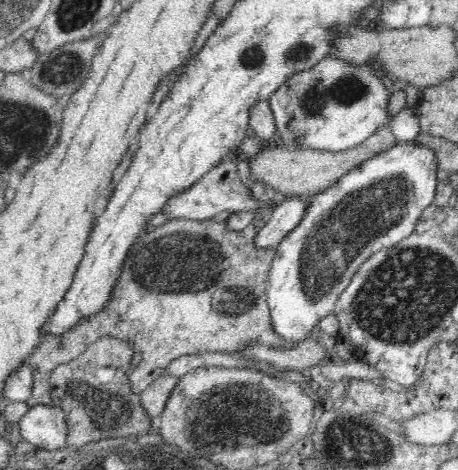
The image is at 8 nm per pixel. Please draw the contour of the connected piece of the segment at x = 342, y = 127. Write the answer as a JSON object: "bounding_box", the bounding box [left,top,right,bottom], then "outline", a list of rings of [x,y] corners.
{"bounding_box":[268,56,422,151],"outline":[[[338,56],[323,58],[314,67],[294,74],[282,87],[274,90],[268,100],[276,123],[276,133],[280,135],[279,144],[287,147],[301,147],[319,151],[345,151],[362,144],[378,128],[391,128],[397,144],[414,140],[422,131],[414,109],[407,107],[391,116],[389,112],[390,92],[383,85],[381,72],[373,66],[353,66],[343,62]]]}

